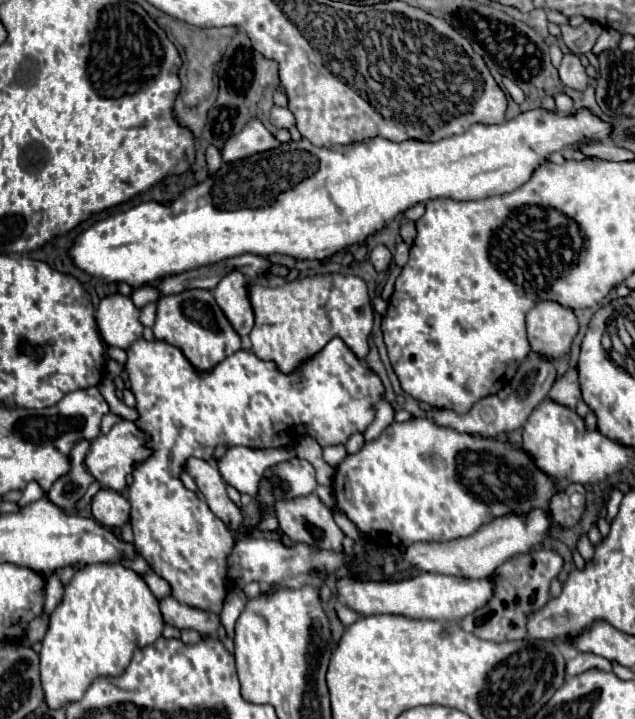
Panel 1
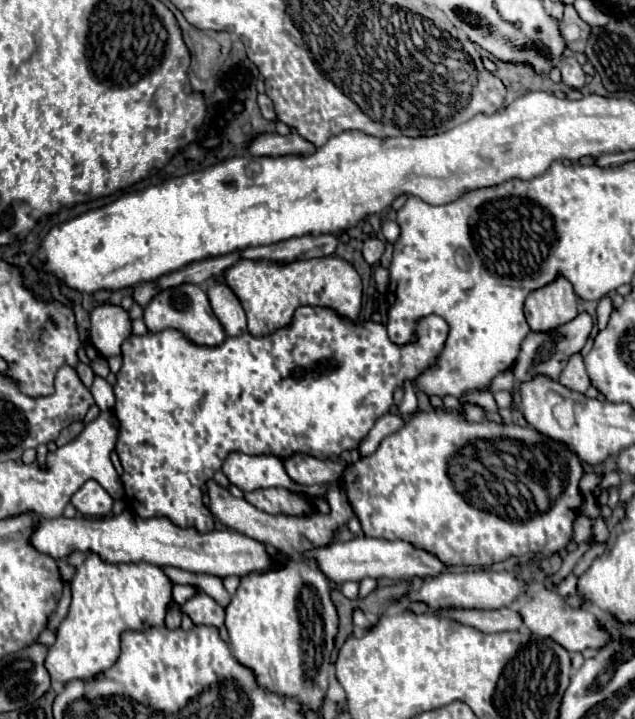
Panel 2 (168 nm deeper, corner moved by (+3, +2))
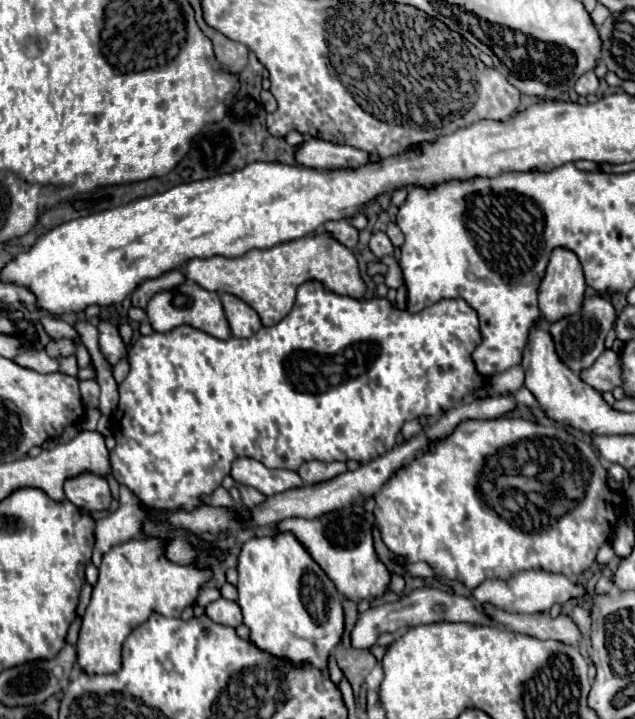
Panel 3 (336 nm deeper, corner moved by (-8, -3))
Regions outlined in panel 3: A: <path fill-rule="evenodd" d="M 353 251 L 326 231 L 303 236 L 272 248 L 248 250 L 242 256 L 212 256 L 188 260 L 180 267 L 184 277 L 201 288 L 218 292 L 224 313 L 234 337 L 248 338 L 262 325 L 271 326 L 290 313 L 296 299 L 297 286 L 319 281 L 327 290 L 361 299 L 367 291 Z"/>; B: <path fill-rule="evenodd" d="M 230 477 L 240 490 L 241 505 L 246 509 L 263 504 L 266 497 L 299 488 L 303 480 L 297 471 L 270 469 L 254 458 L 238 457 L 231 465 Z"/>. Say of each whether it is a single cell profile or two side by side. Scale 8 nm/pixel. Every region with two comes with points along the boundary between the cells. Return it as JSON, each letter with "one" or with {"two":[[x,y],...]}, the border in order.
{"A":{"two":[[219,293],[231,293],[245,301],[255,311],[262,324]]},"B":{"two":[[235,483],[255,487],[266,496]]}}

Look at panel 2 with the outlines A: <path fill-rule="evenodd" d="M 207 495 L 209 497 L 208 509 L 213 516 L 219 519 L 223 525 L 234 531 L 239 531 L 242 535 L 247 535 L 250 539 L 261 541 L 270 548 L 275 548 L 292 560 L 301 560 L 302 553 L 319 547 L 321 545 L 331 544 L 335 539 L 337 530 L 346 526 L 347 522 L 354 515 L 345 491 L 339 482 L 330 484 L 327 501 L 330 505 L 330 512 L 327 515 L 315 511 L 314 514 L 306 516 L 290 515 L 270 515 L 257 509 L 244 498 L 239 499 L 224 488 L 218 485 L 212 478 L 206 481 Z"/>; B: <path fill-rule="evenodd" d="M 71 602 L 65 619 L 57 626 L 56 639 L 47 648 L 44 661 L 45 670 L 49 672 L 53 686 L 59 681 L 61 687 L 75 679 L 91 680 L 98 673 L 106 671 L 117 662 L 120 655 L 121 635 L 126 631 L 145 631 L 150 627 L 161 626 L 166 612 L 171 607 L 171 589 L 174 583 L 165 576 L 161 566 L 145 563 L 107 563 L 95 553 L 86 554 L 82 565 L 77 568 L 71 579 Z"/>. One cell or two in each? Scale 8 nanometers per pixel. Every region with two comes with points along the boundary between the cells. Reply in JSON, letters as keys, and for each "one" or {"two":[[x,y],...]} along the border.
{"A":"one","B":"one"}

